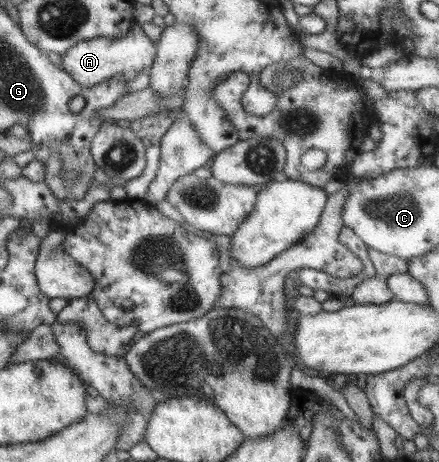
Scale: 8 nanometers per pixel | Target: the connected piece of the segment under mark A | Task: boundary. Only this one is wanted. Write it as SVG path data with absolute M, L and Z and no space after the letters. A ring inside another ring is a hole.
M136 22L124 38L98 37L74 44L61 55L62 70L70 73L72 78L82 86L96 86L114 74L123 75L125 72L144 72L149 70L156 58L156 42L146 36L141 23Z

